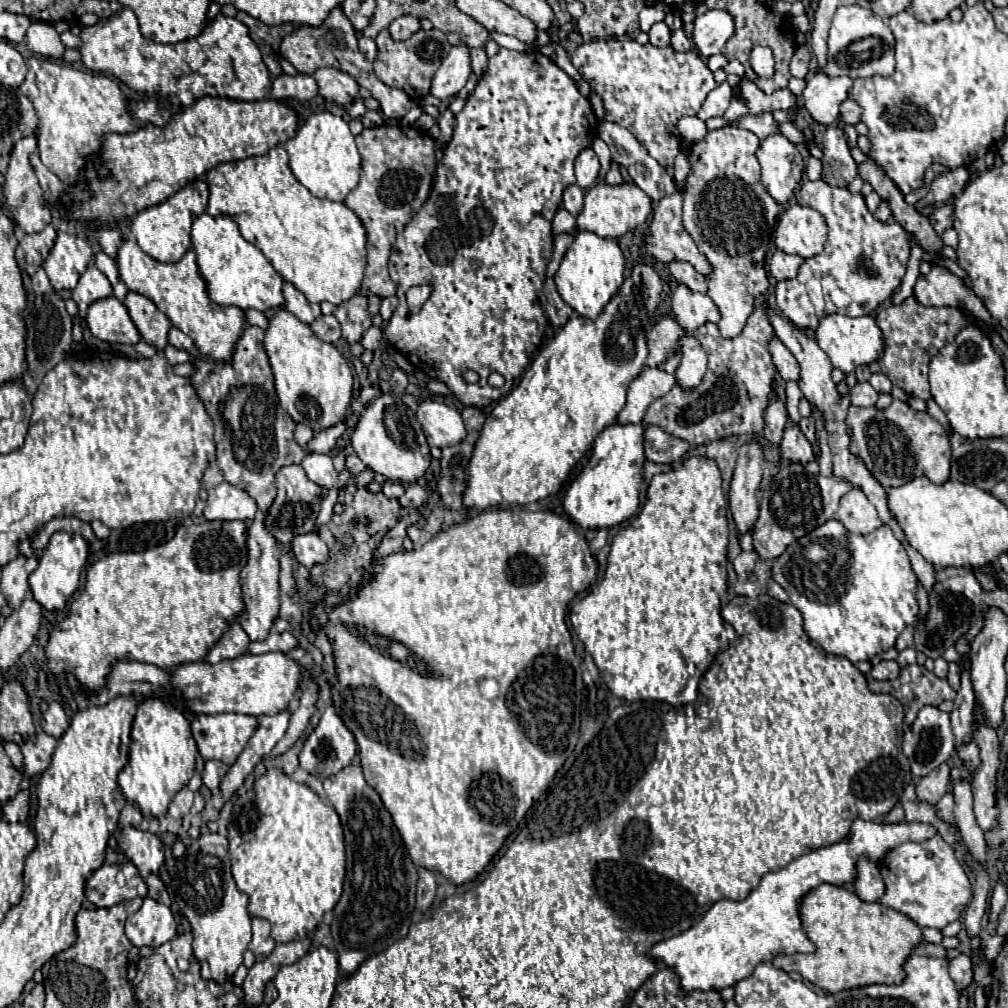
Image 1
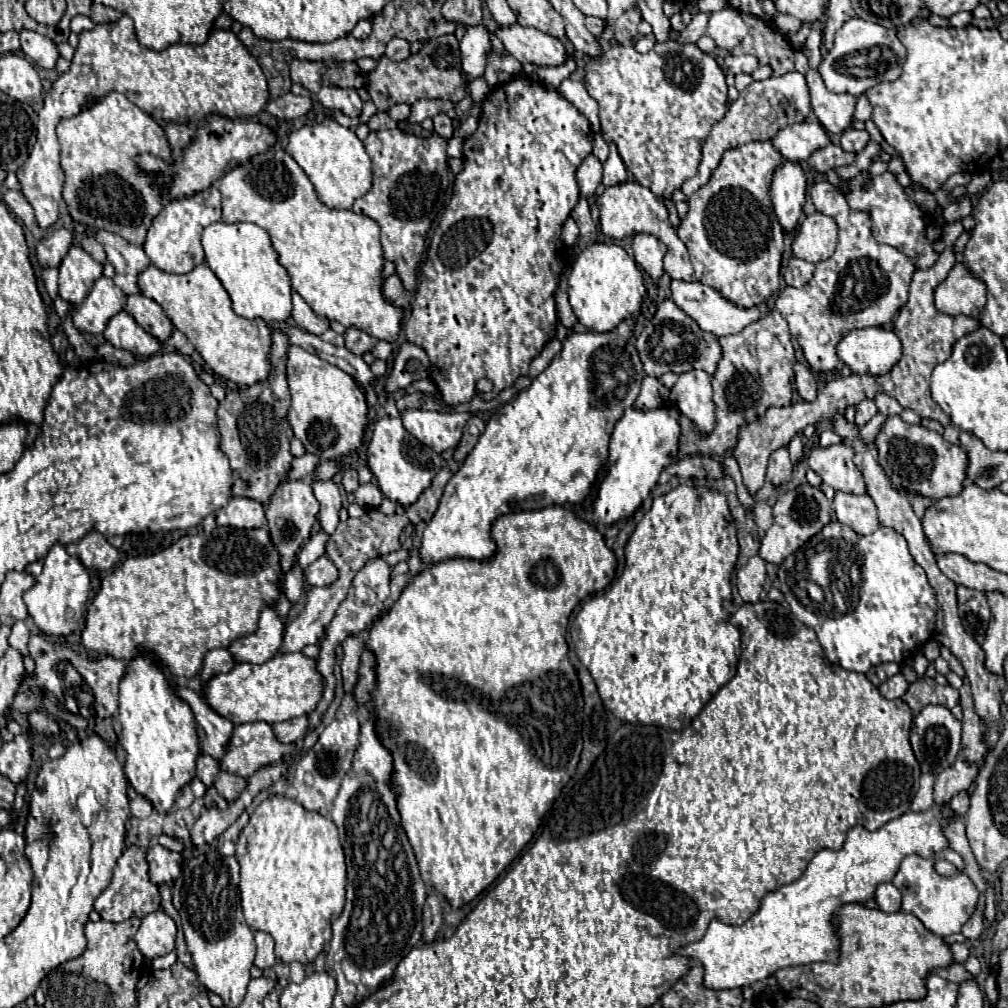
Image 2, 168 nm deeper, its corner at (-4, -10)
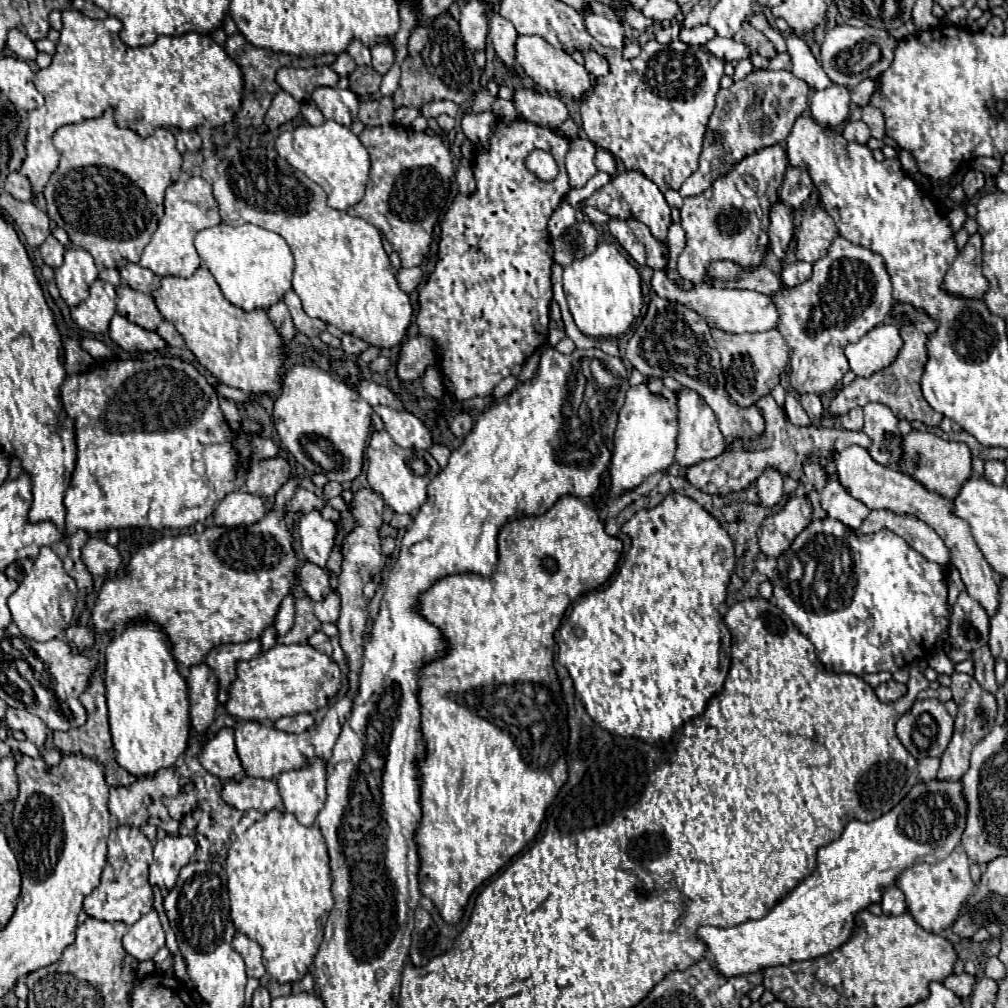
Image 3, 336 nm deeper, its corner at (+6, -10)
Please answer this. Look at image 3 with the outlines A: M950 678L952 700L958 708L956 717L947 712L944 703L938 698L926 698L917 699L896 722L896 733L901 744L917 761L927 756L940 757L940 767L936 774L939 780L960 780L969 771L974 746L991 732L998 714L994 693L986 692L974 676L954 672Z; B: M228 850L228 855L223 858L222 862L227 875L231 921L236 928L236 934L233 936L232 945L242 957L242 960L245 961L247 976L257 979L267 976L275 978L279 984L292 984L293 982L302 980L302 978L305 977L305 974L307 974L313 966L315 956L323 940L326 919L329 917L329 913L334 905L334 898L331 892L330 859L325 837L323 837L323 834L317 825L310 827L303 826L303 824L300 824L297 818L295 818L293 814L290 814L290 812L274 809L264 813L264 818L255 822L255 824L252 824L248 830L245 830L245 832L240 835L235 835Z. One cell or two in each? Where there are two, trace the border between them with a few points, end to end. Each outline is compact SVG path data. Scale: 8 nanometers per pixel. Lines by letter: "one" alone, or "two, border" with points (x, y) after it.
A: two, border (954, 717), (952, 735), (940, 757)
B: two, border (236, 931), (241, 931), (260, 946), (262, 965), (267, 975)

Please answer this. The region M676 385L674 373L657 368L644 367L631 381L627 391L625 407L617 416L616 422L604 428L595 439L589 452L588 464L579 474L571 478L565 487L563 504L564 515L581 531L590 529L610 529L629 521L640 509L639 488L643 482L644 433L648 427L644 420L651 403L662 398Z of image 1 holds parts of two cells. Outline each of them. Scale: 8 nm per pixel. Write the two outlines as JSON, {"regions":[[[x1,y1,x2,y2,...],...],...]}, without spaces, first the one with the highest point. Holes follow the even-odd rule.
{"regions":[[[644,367,641,373,631,381,627,391,625,407,617,416,619,423,639,423,651,403,662,398,676,385,674,373,657,368]],[[647,421,639,423,612,422,595,439,589,452,588,464,579,474,571,478,565,487,563,504,564,515,581,531,590,529,610,529,629,521,640,509,639,488,643,482,644,433]]]}

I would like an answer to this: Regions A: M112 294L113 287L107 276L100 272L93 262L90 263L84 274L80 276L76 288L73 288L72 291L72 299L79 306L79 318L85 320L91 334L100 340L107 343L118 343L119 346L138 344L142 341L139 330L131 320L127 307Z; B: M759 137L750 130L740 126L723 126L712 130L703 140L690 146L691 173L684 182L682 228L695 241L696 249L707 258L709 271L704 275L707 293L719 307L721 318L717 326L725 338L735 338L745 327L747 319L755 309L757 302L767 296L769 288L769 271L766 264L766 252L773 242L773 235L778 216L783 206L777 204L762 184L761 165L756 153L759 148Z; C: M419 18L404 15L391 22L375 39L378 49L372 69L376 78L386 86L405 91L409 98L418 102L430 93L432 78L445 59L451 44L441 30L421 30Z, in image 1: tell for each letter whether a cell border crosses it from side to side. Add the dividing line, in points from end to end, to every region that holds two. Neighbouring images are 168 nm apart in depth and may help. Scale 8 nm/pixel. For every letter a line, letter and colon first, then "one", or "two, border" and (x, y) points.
A: two, border (111, 295), (95, 301), (87, 309), (84, 319)
B: one
C: two, border (387, 29), (388, 33), (396, 41), (406, 39), (420, 29)

